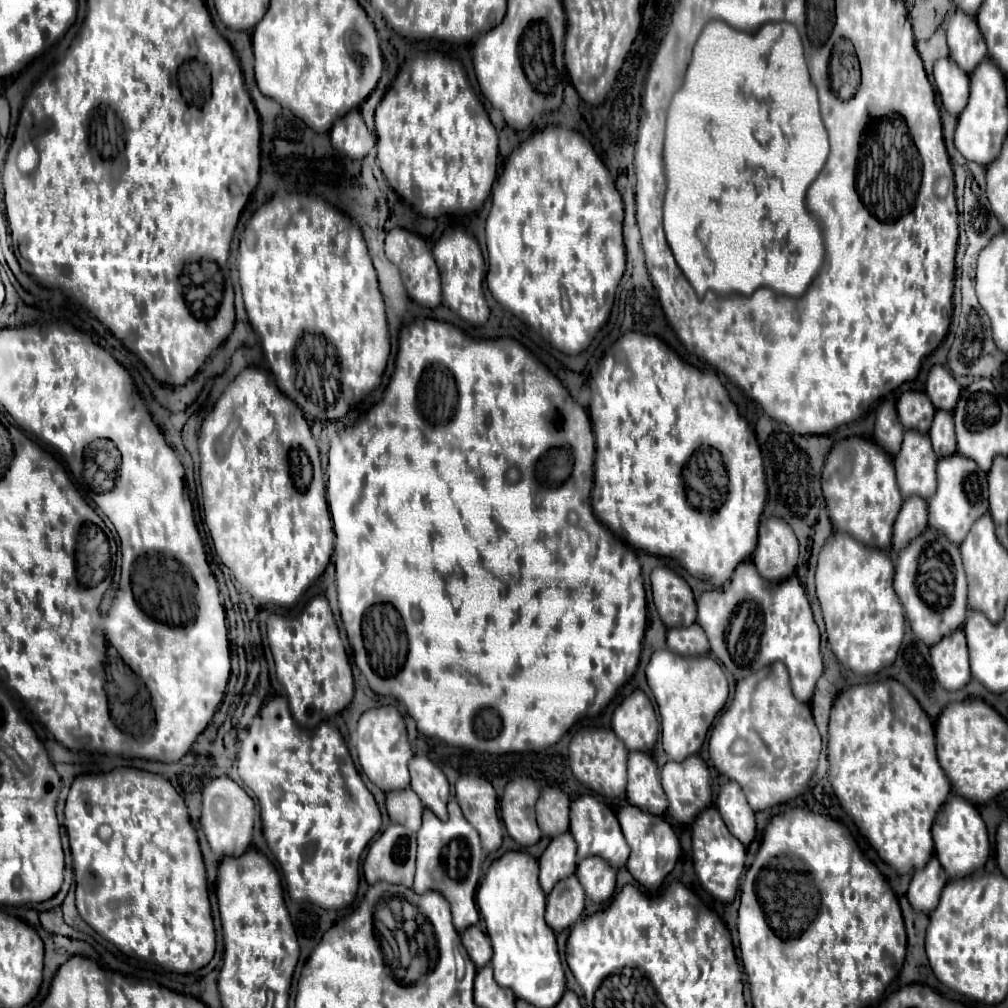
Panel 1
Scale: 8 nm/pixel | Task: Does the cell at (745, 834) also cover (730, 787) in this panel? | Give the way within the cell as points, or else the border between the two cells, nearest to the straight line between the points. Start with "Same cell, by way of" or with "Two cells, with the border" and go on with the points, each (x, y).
Same cell, by way of (735, 819)

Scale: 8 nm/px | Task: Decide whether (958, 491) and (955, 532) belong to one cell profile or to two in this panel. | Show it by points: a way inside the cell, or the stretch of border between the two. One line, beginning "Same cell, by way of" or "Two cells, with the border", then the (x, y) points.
Same cell, by way of (957, 512)

